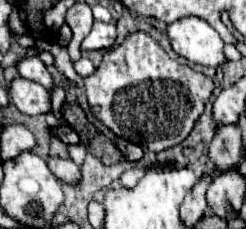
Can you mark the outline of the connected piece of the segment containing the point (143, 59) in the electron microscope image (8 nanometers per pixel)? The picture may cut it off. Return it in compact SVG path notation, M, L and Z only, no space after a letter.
M133 32L125 38L123 44L113 46L105 52L99 68L95 70L93 76L89 78L81 78L74 70L72 62L69 58L67 48L59 46L57 43L49 43L45 40L35 40L35 46L39 50L51 52L55 58L54 66L64 74L70 81L76 83L79 87L86 91L87 100L89 100L89 108L91 112L117 136L123 138L127 142L133 142L137 146L141 146L143 150L151 150L151 152L161 152L167 148L173 148L177 144L181 144L193 130L195 122L199 120L199 116L203 114L205 104L211 98L213 92L213 82L211 78L207 78L205 74L199 74L197 70L193 70L187 64L179 64L177 60L169 58L169 54L145 32Z

